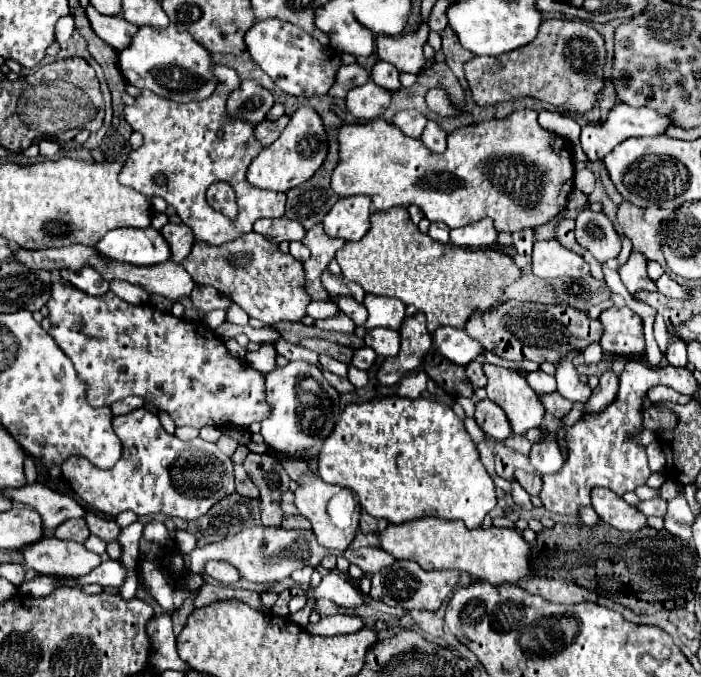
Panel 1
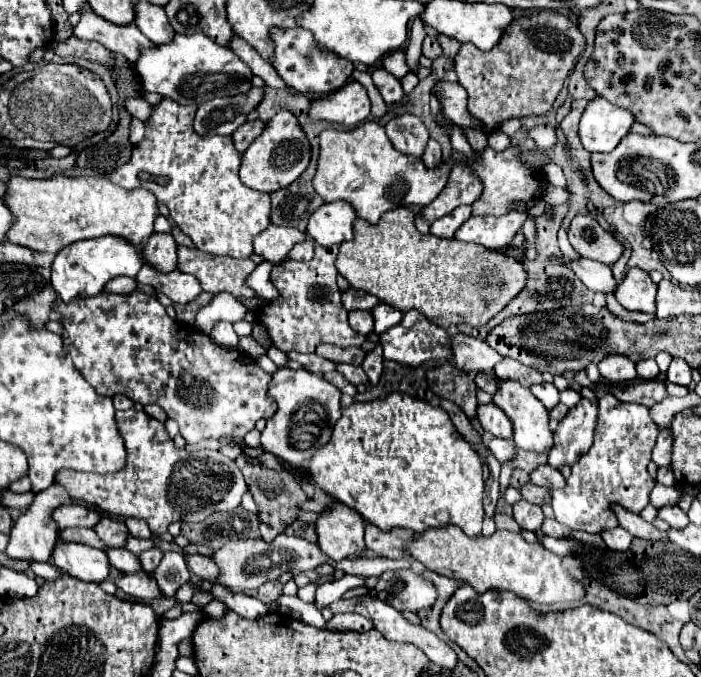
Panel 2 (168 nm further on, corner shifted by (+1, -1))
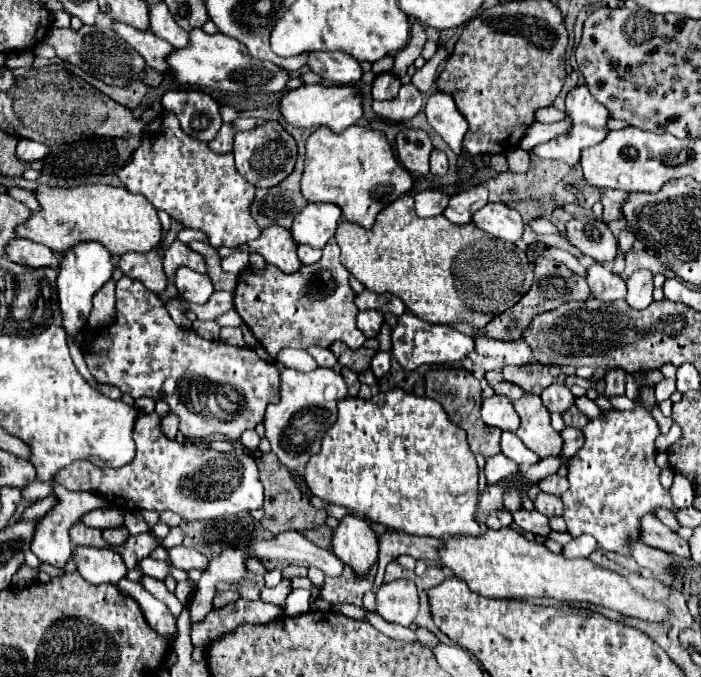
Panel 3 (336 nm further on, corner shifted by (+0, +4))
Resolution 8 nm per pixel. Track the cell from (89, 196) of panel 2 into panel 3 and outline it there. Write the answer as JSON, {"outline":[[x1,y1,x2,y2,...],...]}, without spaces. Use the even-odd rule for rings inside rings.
{"outline":[[88,184,78,188,40,186,36,198,42,210,34,212,26,224,18,226,18,236,44,244,58,254,68,252,80,242,100,242,114,256,122,256,126,252,146,254,162,242,162,226,154,206,142,194,132,194,126,188,106,184]]}

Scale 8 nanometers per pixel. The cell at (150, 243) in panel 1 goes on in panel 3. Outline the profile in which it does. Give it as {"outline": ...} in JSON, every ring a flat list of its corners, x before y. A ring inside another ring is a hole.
{"outline":[[82,242,62,256,58,272,58,300,62,312,62,328,66,330,66,336,74,338,86,326,92,308,92,296,110,280,112,270,114,270,112,254,98,242]]}

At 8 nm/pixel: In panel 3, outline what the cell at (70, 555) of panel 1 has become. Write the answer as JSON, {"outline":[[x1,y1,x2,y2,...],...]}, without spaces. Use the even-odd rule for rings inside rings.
{"outline":[[76,546,74,558,78,564,78,572,90,584,118,584,128,572,122,556,112,548]]}

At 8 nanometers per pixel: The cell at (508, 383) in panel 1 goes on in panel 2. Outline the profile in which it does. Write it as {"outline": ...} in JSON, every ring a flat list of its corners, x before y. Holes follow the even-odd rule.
{"outline":[[497,379,497,385,499,389,493,395,493,403,511,419,515,445,541,453,549,451,553,447,553,433,547,425,549,411,527,387,521,387,517,381]]}

